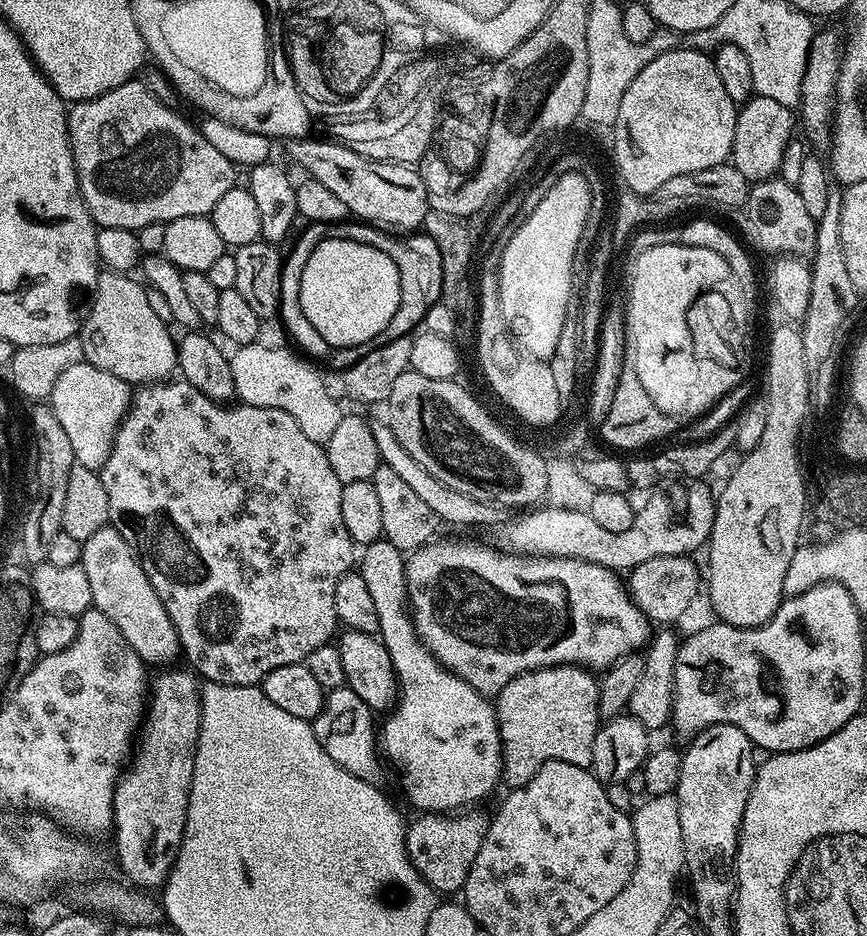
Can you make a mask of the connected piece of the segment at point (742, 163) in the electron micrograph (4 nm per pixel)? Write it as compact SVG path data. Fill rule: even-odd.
M753 95L751 100L745 100L739 105L734 126L734 142L732 143L731 164L750 182L766 180L775 177L780 170L782 154L788 141L793 137L793 109L773 102L771 98Z

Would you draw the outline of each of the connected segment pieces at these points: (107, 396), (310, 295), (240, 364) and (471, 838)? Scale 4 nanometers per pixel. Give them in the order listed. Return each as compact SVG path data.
M87 362L70 366L70 370L65 370L62 378L54 382L50 407L62 430L66 430L70 446L74 446L77 464L98 470L106 462L116 431L132 403L132 393L133 389L125 380Z
M351 238L326 239L312 249L312 257L302 272L300 291L302 314L310 318L310 326L314 326L314 330L318 330L318 334L322 334L333 349L356 348L359 344L368 346L383 337L383 332L389 330L394 314L400 308L400 270L394 258L374 246Z
M264 343L245 344L233 351L236 353L231 353L236 396L250 406L286 410L286 414L290 414L294 422L302 426L302 434L306 434L306 438L310 438L315 444L327 445L338 426L342 409L332 397L327 382L320 377L320 372L316 369L319 367L297 354L291 347L271 348Z
M420 814L413 824L407 825L404 841L408 861L437 894L459 893L470 874L470 866L474 866L474 858L478 858L478 850L482 850L489 817L464 815L468 814Z

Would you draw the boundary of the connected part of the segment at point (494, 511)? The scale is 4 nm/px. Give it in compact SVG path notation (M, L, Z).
M387 401L371 405L368 412L370 412L368 420L371 433L374 434L378 445L381 461L390 466L392 470L397 471L397 475L400 475L401 479L404 479L405 483L409 484L409 487L413 488L413 491L430 505L430 510L434 510L434 514L440 521L445 525L485 524L489 530L505 523L506 512L503 507L493 506L489 500L475 500L470 494L462 494L462 490L454 490L450 486L438 482L438 478L434 478L434 474L430 474L430 470L426 470L414 461L413 456L398 442L397 435L394 434L390 406Z

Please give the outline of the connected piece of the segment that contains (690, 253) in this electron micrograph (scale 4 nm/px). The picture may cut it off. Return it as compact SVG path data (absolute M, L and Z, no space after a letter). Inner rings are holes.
M663 244L662 246L650 246L650 250L635 253L636 261L632 264L632 281L626 285L627 293L627 335L630 337L630 368L636 372L637 378L642 382L650 398L655 398L656 403L663 405L667 409L679 408L680 397L686 391L686 385L692 383L693 362L692 355L695 353L692 347L690 330L687 328L687 310L691 304L698 299L707 288L712 288L715 284L723 285L729 277L728 264L722 258L722 254L714 254L714 250L702 250L698 246L682 246L681 244Z

